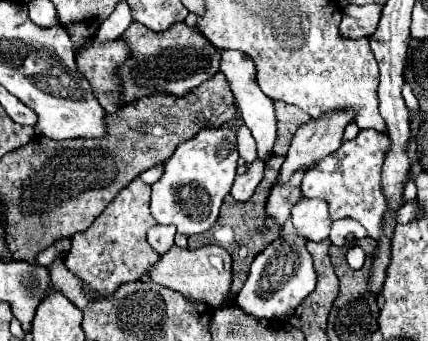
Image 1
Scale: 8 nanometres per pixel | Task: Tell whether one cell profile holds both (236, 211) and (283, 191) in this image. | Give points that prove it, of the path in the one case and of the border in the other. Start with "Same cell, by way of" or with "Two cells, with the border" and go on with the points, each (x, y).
Two cells, with the border (278, 181), (276, 181), (273, 184), (273, 187), (271, 188), (270, 196), (267, 200), (265, 208), (269, 220), (277, 221), (280, 225), (282, 225)

